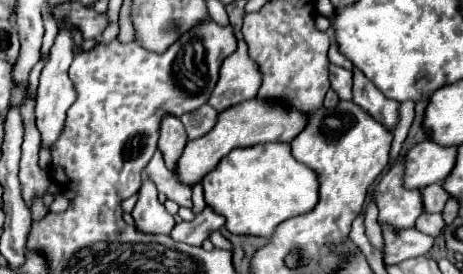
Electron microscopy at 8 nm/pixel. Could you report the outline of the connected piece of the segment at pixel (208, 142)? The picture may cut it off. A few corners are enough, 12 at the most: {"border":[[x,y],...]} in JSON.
{"border":[[246,100],[190,140],[174,174],[194,186],[234,148],[292,142],[306,116]]}

